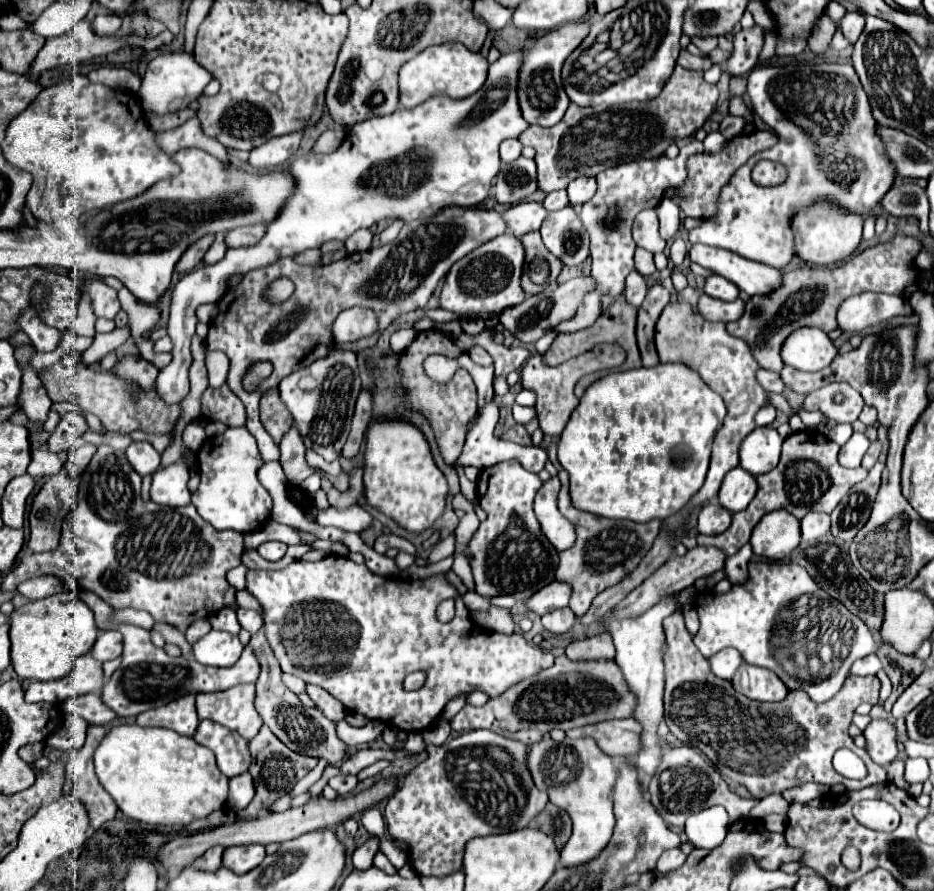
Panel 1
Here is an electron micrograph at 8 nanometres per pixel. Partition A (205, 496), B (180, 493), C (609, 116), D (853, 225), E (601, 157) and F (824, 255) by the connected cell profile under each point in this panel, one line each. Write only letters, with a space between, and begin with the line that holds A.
A
B
C E
D F

